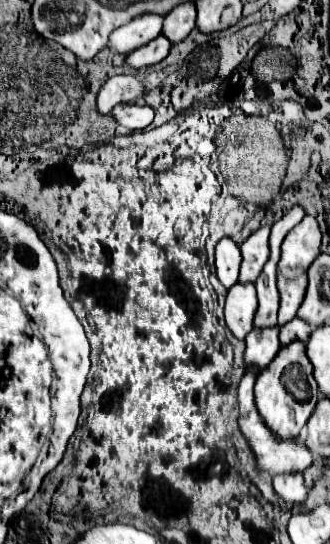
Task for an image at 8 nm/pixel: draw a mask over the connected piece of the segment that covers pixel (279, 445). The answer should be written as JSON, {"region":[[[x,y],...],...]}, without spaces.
{"region":[[[245,373],[239,383],[239,427],[257,457],[257,467],[271,475],[305,471],[313,461],[313,455],[311,455],[311,451],[307,451],[305,441],[299,437],[299,439],[295,439],[295,443],[283,443],[281,439],[275,439],[275,435],[271,435],[271,431],[267,431],[267,427],[263,427],[263,419],[259,419],[259,411],[255,411],[255,391],[253,391],[255,379],[257,379],[255,375]]]}

